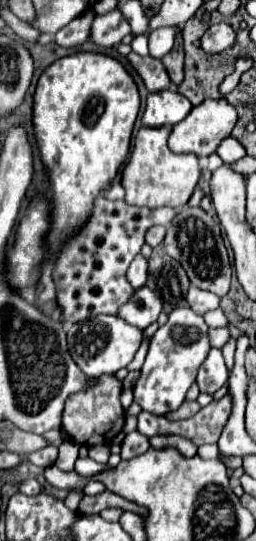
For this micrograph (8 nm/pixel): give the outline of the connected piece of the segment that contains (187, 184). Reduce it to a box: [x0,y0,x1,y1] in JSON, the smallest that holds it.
[121,126,201,208]

